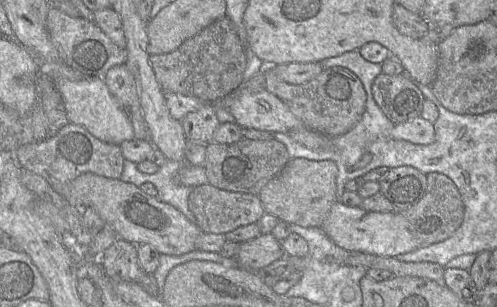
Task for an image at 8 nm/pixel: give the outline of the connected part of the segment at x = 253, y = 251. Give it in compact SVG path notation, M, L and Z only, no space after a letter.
M261 233L258 237L240 244L235 260L237 266L256 272L283 255L281 242L272 233Z

